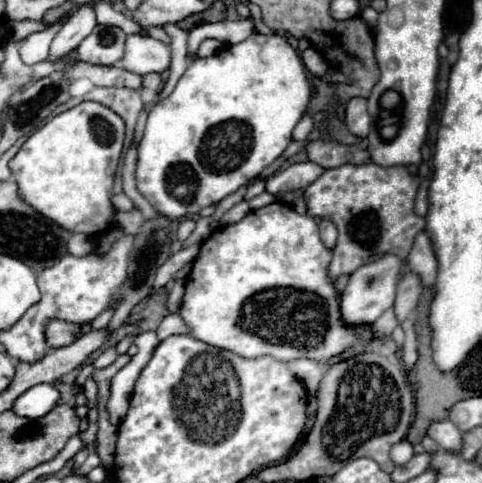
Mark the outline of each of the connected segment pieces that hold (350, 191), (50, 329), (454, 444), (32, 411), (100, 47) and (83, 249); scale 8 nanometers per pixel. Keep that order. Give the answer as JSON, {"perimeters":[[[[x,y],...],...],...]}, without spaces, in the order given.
{"perimeters":[[[[372,161],[362,165],[342,165],[326,169],[304,191],[306,209],[312,217],[330,219],[338,229],[336,255],[328,265],[328,277],[336,281],[340,275],[350,275],[378,255],[396,255],[406,261],[414,237],[424,229],[424,219],[414,213],[414,199],[422,177],[404,165],[380,167]]],[[[48,321],[46,323],[46,343],[50,347],[66,347],[80,337],[80,327],[66,321]]],[[[448,419],[432,423],[430,429],[428,429],[428,435],[444,451],[450,451],[450,453],[460,453],[462,451],[462,431]]],[[[34,385],[26,389],[26,393],[18,397],[18,401],[14,401],[12,411],[20,417],[38,419],[38,417],[44,417],[56,405],[58,399],[60,395],[54,385]]],[[[96,25],[78,45],[78,57],[90,65],[114,65],[124,55],[126,33],[120,27]]],[[[72,233],[70,241],[68,241],[68,251],[72,255],[76,255],[76,257],[84,257],[84,255],[88,255],[92,251],[92,243],[90,243],[90,239],[86,235]]]]}

